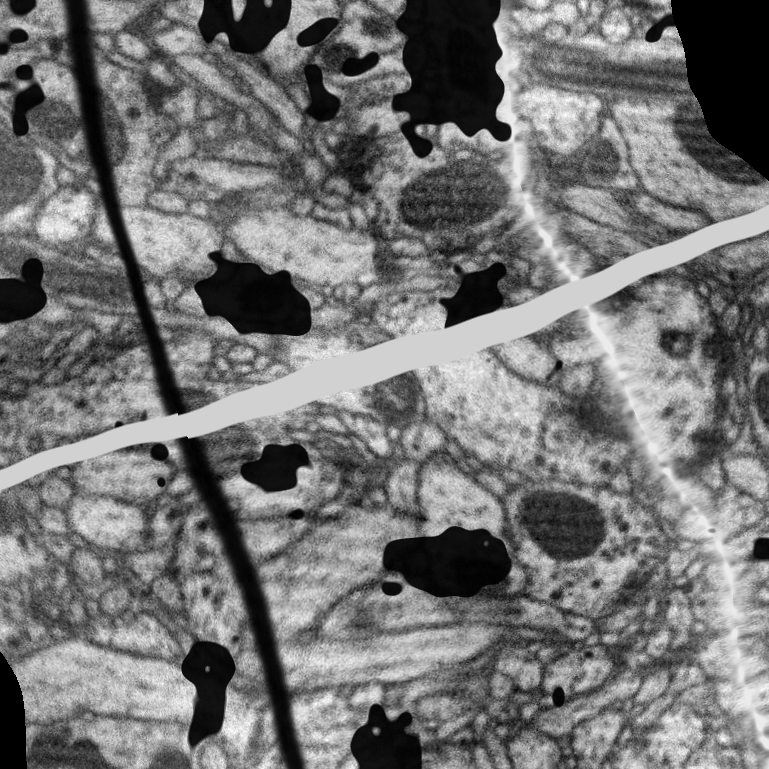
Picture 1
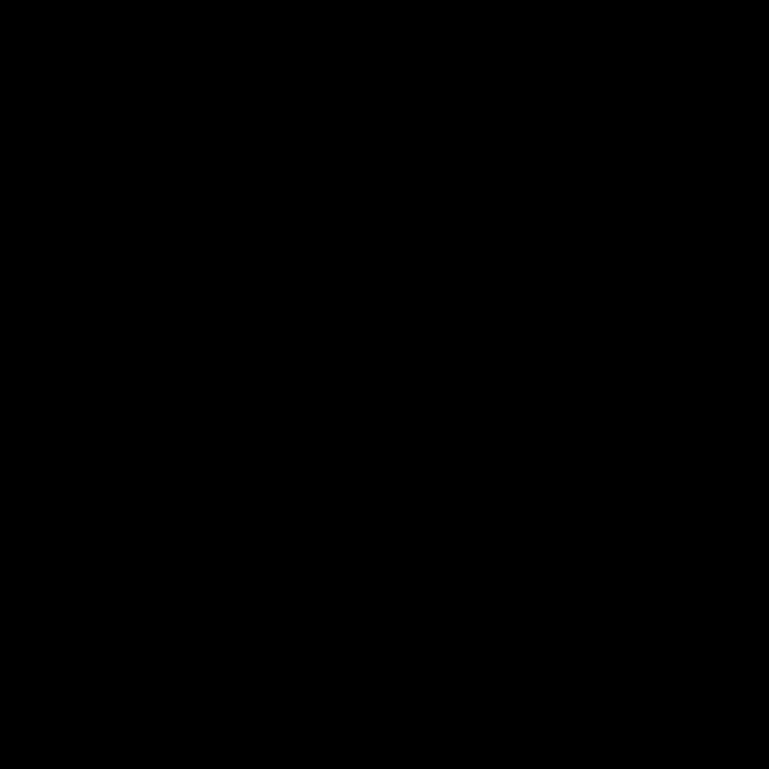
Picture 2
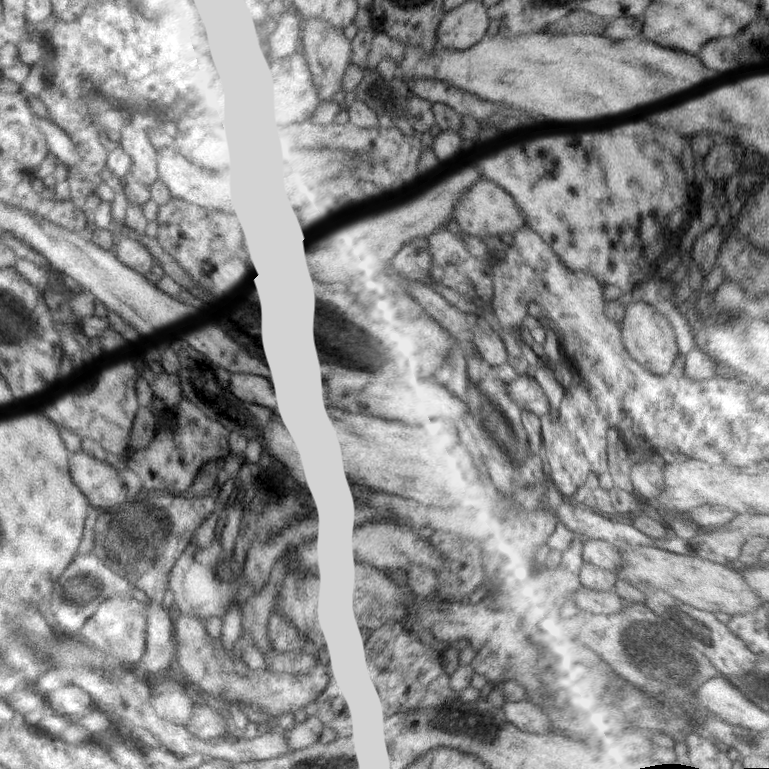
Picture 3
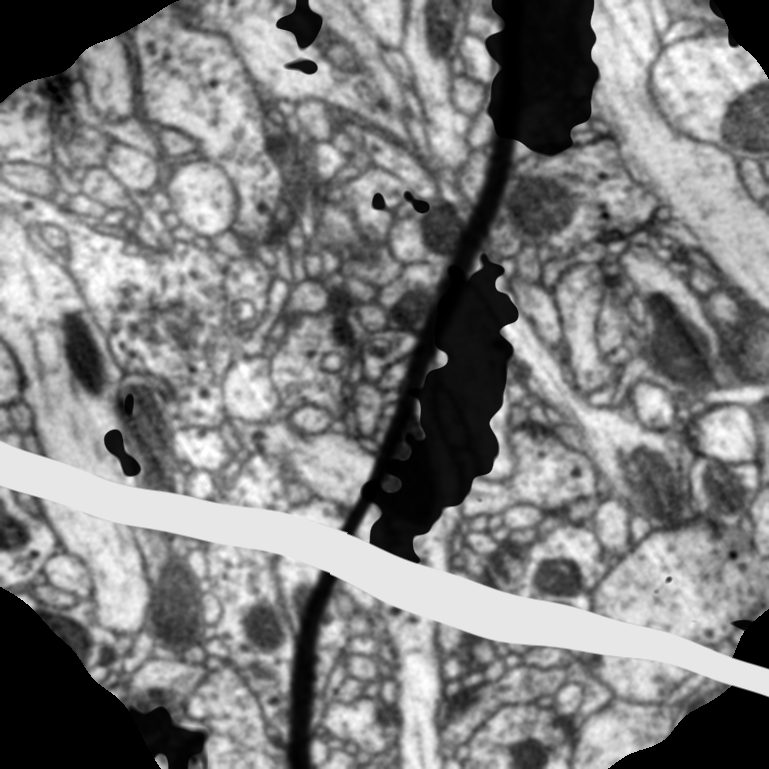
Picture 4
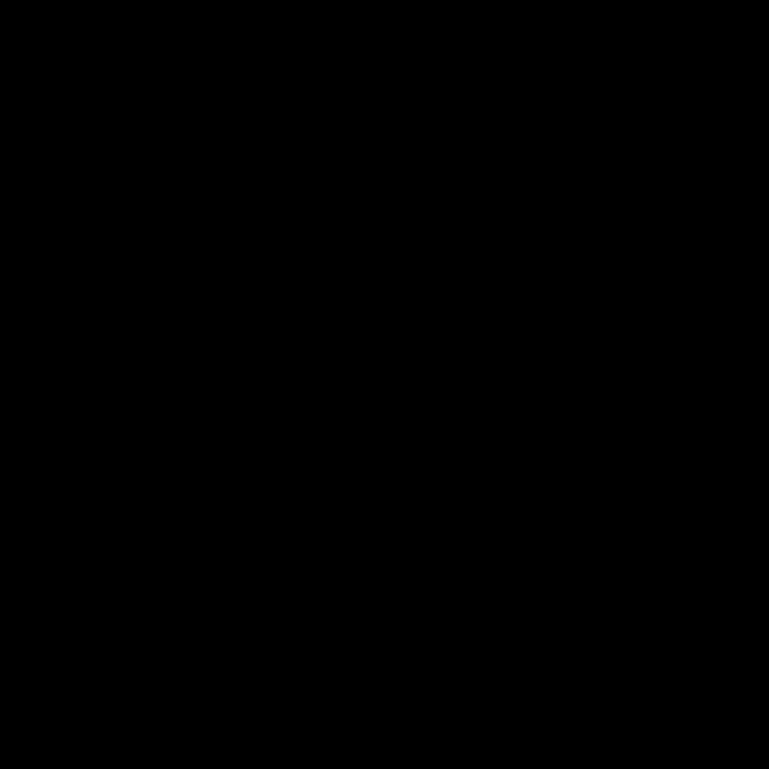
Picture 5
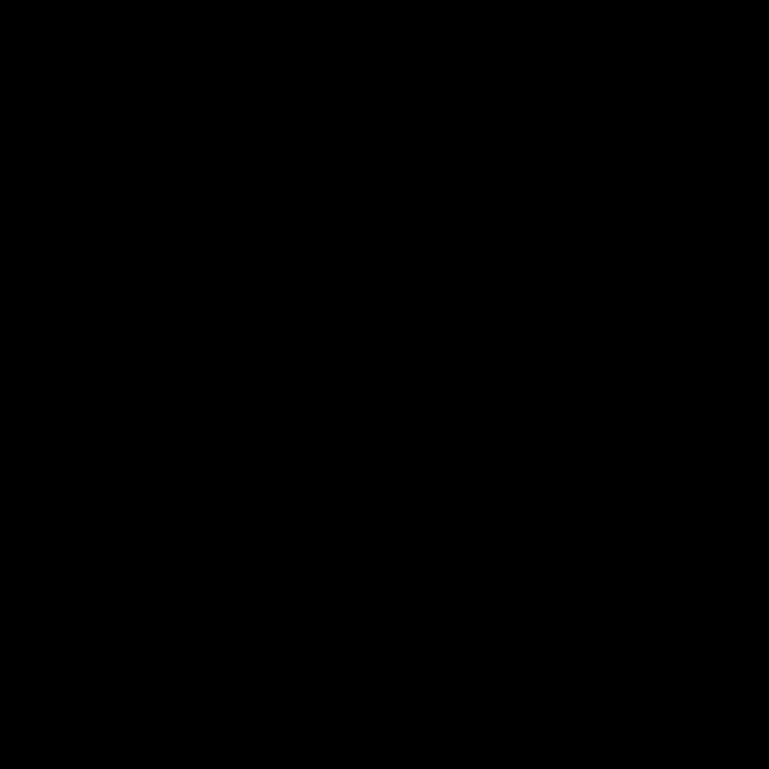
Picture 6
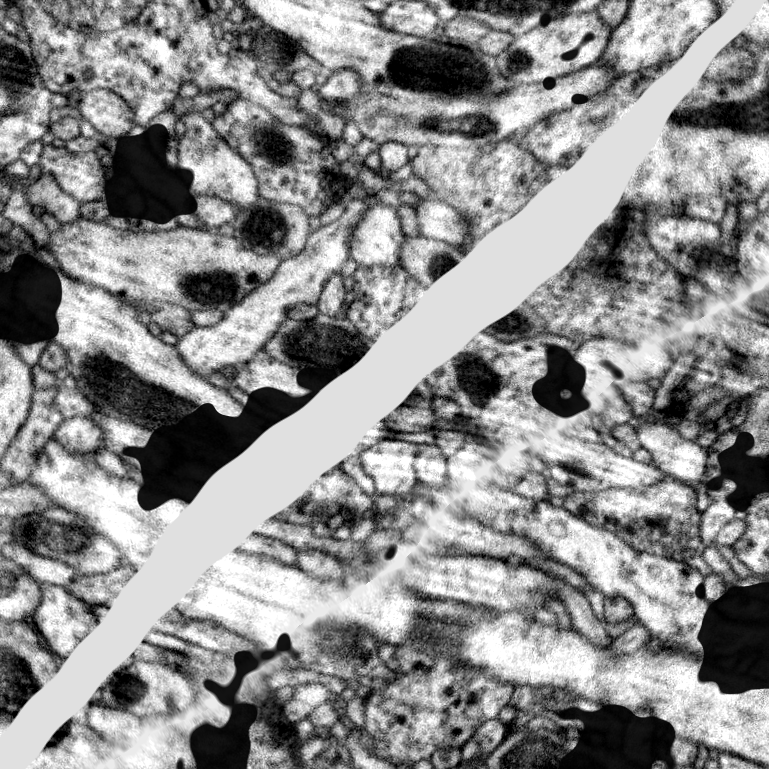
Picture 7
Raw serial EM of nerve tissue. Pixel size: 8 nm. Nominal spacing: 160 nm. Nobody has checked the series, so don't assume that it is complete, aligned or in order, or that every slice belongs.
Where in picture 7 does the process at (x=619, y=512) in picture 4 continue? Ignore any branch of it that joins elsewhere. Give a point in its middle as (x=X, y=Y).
(x=81, y=435)

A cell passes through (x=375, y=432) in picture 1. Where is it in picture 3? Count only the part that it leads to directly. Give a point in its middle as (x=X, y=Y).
(x=413, y=260)

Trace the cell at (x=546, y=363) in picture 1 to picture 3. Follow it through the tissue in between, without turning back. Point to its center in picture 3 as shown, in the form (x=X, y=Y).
(x=256, y=390)

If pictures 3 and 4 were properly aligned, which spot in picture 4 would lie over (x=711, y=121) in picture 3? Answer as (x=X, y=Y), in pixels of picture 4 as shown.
(x=46, y=253)

